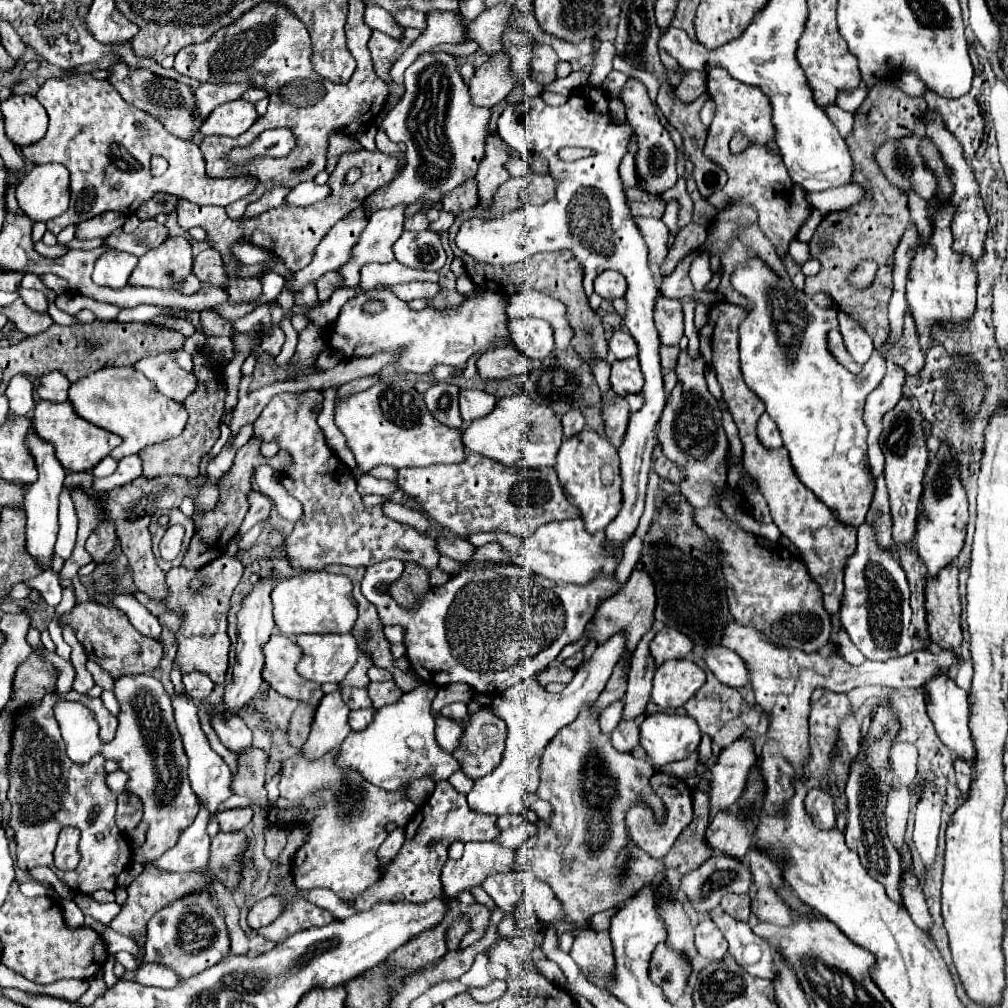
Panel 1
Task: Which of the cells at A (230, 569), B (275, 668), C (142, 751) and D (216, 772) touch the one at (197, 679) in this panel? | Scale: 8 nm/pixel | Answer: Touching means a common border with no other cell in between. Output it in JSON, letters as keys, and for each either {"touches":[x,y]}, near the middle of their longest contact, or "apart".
{"A":{"touches":[201,672]},"B":"apart","C":"apart","D":{"touches":[190,697]}}

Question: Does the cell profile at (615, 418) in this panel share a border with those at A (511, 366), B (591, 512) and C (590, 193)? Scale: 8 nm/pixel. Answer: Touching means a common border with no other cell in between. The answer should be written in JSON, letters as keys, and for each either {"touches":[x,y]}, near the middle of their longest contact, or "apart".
{"A":"apart","B":{"touches":[609,441]},"C":{"touches":[625,430]}}

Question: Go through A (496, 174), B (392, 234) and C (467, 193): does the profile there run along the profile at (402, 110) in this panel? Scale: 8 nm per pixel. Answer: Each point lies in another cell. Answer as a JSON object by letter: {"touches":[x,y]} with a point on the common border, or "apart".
{"A":{"touches":[482,156]},"B":{"touches":[391,207]},"C":{"touches":[456,186]}}

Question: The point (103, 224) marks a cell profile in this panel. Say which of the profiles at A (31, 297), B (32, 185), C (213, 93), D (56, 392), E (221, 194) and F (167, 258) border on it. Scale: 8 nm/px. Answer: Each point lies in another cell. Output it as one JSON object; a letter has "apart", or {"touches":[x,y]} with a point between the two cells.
{"A":"apart","B":"apart","C":"apart","D":"apart","E":{"touches":[102,213]},"F":"apart"}

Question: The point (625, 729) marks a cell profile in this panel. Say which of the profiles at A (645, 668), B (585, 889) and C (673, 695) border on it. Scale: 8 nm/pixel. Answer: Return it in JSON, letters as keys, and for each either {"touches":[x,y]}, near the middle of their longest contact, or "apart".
{"A":{"touches":[629,720]},"B":{"touches":[616,748]},"C":"apart"}

